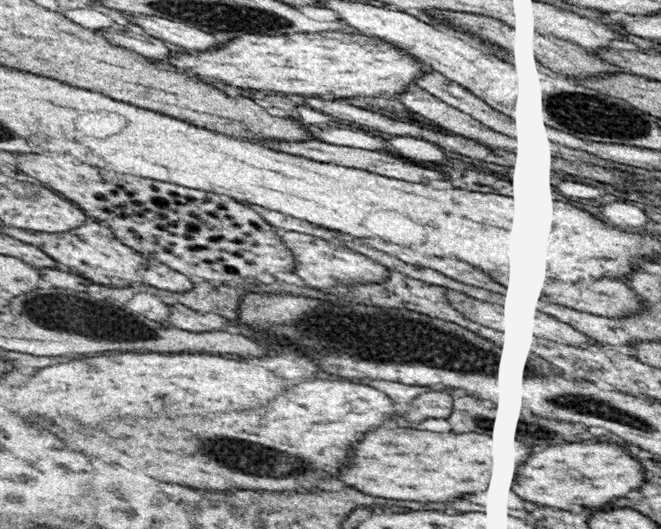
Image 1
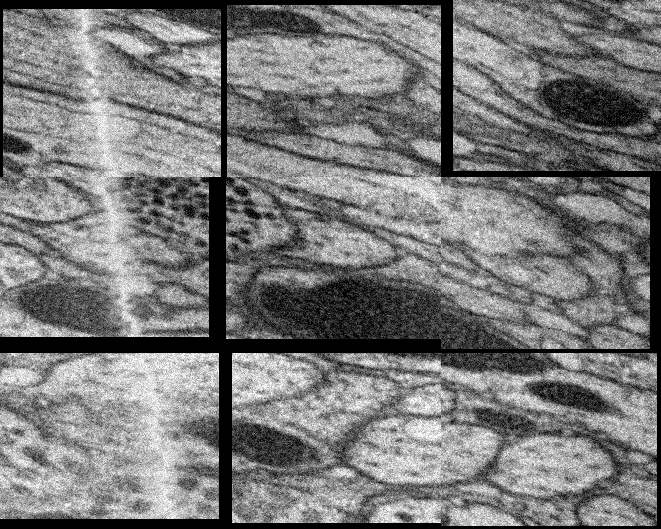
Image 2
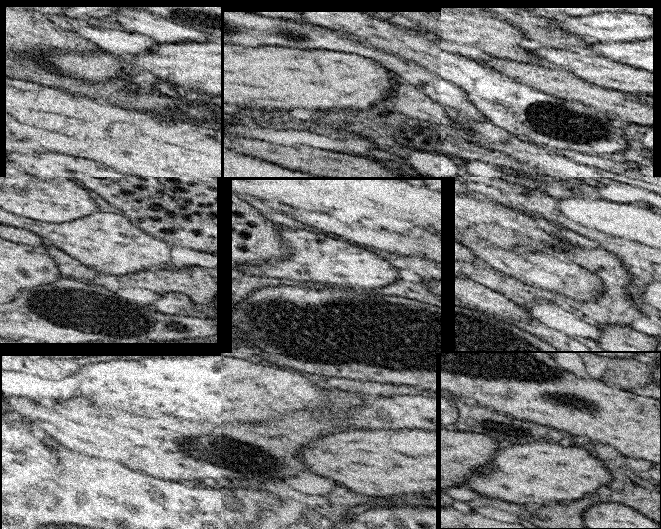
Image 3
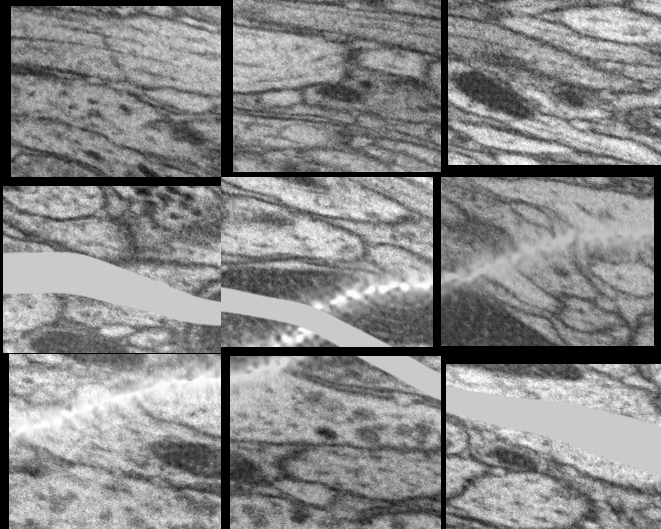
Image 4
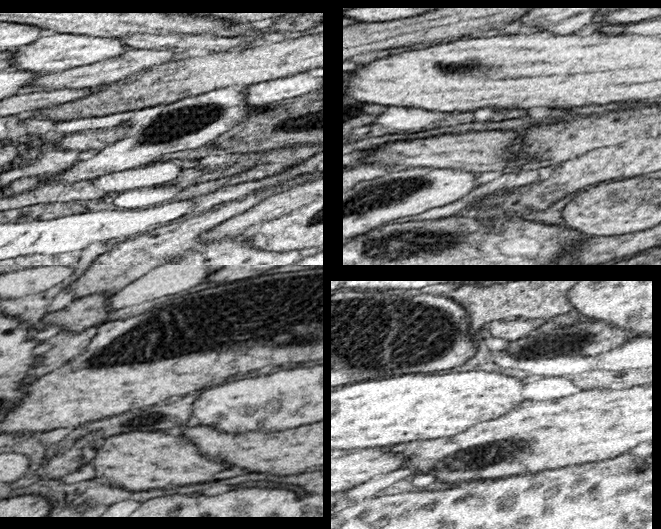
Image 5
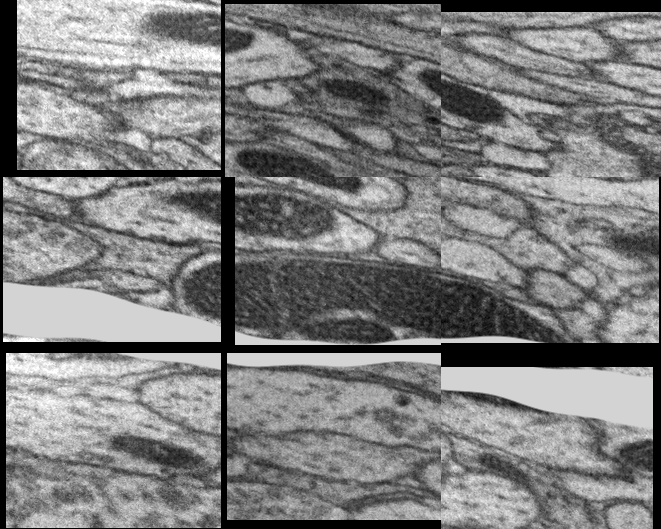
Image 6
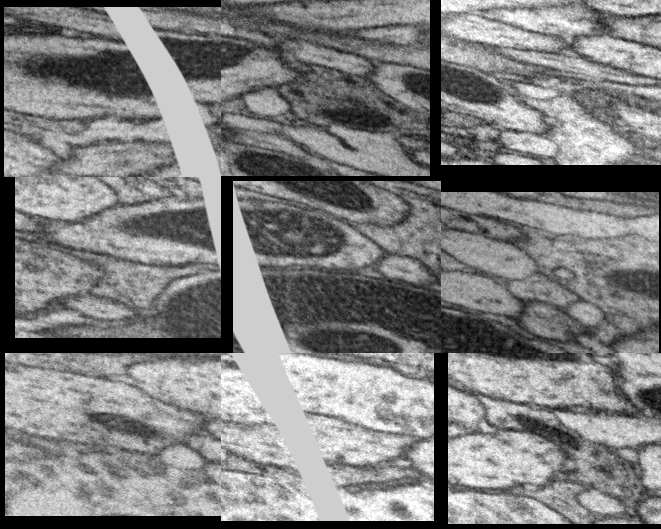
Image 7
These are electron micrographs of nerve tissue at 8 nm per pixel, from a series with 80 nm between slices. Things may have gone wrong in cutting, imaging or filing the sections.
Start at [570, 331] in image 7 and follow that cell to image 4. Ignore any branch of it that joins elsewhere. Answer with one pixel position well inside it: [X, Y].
[583, 316]

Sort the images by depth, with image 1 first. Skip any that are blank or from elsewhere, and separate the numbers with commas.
1, 2, 3, 4, 5, 6, 7

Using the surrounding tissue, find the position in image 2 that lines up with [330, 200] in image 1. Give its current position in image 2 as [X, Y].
[350, 181]

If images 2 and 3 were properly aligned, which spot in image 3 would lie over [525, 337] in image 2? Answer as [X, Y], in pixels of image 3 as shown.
[552, 345]

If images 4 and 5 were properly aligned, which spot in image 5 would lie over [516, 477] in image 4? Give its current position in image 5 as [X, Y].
[143, 438]

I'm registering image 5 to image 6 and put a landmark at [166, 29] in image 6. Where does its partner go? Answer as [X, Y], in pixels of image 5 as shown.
[525, 69]

